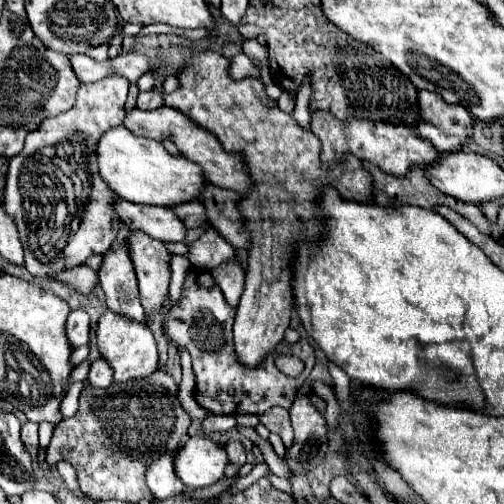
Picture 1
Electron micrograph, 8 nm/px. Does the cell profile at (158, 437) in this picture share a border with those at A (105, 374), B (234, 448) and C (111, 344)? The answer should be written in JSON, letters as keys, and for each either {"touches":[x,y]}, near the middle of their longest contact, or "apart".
{"A":{"touches":[98,387]},"B":"apart","C":{"touches":[135,379]}}

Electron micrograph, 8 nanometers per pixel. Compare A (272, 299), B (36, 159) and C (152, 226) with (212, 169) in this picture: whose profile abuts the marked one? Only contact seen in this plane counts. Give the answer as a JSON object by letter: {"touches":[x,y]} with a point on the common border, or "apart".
{"A":{"touches":[216,139]},"B":{"touches":[124,116]},"C":"apart"}

